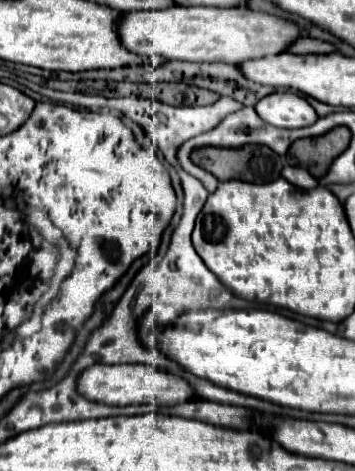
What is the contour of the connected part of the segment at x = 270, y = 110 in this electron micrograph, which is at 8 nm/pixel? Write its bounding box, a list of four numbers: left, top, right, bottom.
[254,91,318,129]

